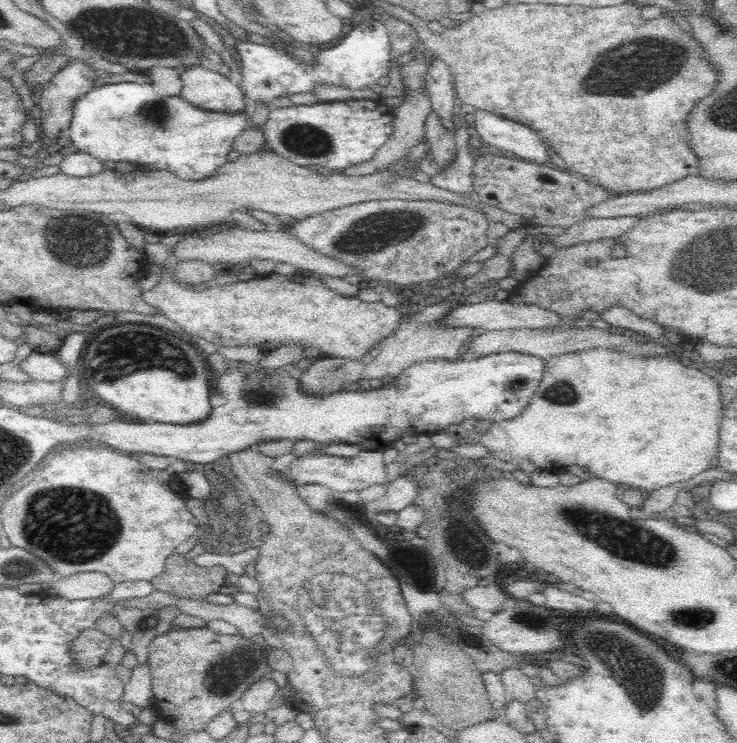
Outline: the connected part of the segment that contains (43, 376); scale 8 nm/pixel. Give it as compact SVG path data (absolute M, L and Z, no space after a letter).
M33 350L18 364L18 369L24 374L28 374L32 381L54 382L68 378L66 370L51 354L43 354L36 350Z

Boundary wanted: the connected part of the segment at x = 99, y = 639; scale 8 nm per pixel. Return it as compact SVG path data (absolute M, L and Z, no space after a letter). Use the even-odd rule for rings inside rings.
M90 628L82 632L72 644L70 644L70 653L80 667L98 667L103 666L104 656L110 650L112 638L106 636L98 629Z

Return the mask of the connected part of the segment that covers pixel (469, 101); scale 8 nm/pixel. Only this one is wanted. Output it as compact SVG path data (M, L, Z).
M509 1L506 6L502 6L502 8L496 9L485 9L479 15L471 15L470 20L463 21L462 24L453 27L446 23L443 32L441 34L434 34L430 31L428 32L428 36L422 36L423 46L427 48L429 55L434 55L440 60L444 61L448 67L450 67L453 87L455 90L455 96L459 98L461 105L464 106L473 106L478 109L480 113L486 113L488 115L500 115L510 120L525 124L530 128L536 131L536 134L542 139L546 141L550 141L552 145L554 145L554 152L560 154L560 156L566 162L566 168L572 172L578 172L578 174L582 174L582 176L588 176L588 178L594 178L594 180L598 180L599 185L604 187L604 189L611 191L614 194L628 194L635 193L636 191L647 191L650 189L657 189L661 186L676 182L680 180L683 176L686 175L698 175L698 159L695 157L695 154L687 147L687 136L686 136L686 128L684 128L684 124L682 124L682 118L686 118L686 112L694 106L694 102L698 102L698 98L704 98L706 94L712 90L712 86L716 84L717 81L717 72L715 68L712 68L709 65L709 62L703 56L703 48L699 46L699 44L693 38L692 31L682 31L672 20L668 20L668 16L660 16L657 18L653 18L650 20L642 19L640 16L640 7L637 7L632 2L622 3L616 6L606 6L606 7L587 7L587 6L554 6L549 4L514 4L514 2Z

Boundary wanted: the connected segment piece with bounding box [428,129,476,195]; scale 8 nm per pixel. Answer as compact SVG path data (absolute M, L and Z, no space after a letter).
M455 132L457 153L454 158L433 176L429 176L428 183L436 188L462 194L475 193L472 180L472 168L476 164L474 143L471 133Z

